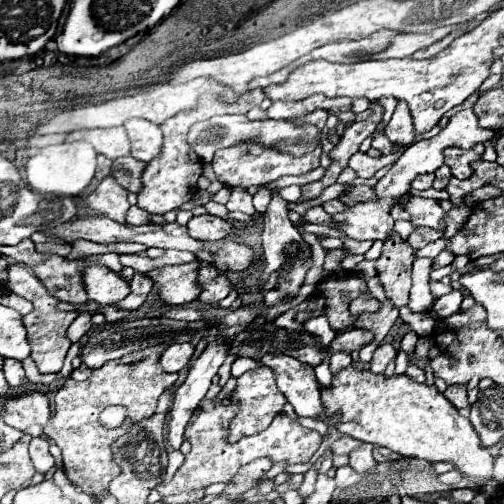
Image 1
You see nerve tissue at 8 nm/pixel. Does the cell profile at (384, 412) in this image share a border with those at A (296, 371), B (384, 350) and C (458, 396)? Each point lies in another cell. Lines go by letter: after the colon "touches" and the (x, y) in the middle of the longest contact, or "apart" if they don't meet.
A: touches (323, 403)
B: touches (376, 373)
C: touches (450, 402)

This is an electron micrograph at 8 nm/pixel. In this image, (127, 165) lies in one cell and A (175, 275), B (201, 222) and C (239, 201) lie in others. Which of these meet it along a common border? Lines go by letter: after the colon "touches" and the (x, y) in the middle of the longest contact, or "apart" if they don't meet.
A: apart
B: apart
C: apart

